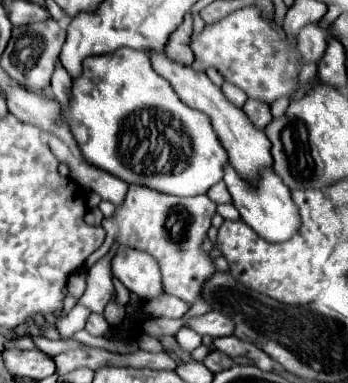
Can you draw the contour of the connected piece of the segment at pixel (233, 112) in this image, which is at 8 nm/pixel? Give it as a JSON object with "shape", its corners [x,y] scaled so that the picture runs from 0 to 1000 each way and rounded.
{"shape":[[[445,131],[422,136],[440,178],[451,193],[463,193],[468,204],[480,204],[491,214],[491,225],[503,230],[509,251],[549,282],[589,292],[606,308],[606,324],[641,376],[641,386],[658,402],[658,423],[675,444],[687,444],[687,454],[698,454],[698,465],[733,465],[733,444],[756,444],[756,433],[779,439],[784,433],[784,413],[779,413],[779,371],[761,355],[756,339],[733,334],[727,319],[716,313],[716,303],[681,282],[675,272],[664,272],[647,245],[635,240],[629,225],[618,225],[589,188],[560,183],[555,172],[526,172],[491,151],[480,151],[474,141],[445,141]]]}

